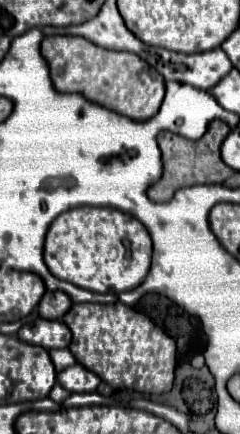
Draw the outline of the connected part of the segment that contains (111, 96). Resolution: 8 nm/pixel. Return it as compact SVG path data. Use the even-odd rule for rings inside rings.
M44 37L40 53L50 67L50 79L58 93L80 93L88 101L116 111L134 121L154 117L164 99L164 79L136 53L108 51L84 37Z

